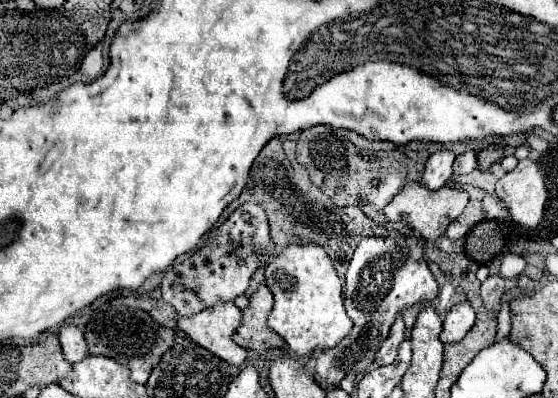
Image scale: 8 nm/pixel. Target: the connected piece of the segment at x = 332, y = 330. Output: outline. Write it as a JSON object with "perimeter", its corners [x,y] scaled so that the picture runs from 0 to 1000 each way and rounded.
{"perimeter":[[[532,595],[475,671],[475,716],[493,746],[478,817],[507,847],[514,872],[543,897],[565,877],[590,877],[622,847],[633,807],[618,781],[615,711],[572,611],[543,611]]]}

